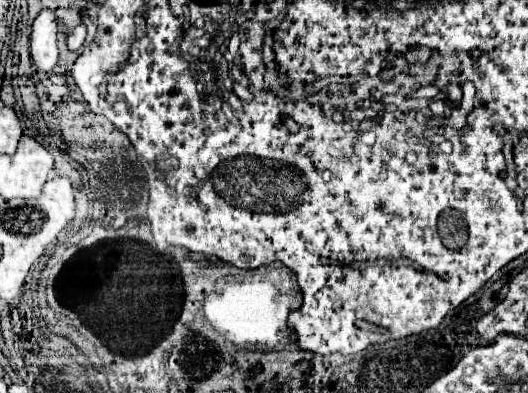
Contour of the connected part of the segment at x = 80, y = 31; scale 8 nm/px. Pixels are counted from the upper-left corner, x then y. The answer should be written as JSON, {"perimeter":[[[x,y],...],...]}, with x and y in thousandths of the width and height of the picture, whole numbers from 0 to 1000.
{"perimeter":[[[161,64],[146,66],[131,89],[125,104],[127,120],[134,130],[148,130],[159,115],[165,89]]]}

